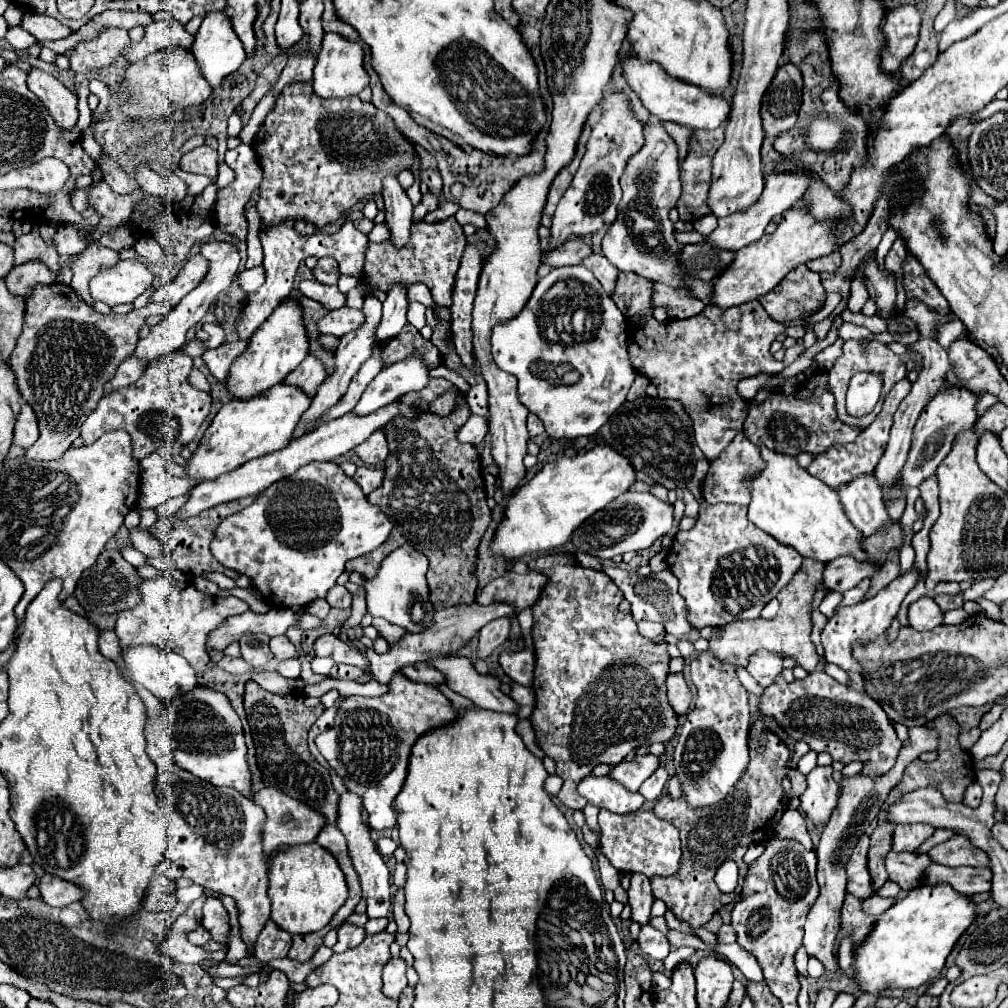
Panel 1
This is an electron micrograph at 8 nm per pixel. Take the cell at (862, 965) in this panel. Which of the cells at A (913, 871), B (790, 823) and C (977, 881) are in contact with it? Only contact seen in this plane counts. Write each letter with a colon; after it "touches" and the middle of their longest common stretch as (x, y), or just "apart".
A: touches (914, 888)
B: apart
C: touches (950, 885)

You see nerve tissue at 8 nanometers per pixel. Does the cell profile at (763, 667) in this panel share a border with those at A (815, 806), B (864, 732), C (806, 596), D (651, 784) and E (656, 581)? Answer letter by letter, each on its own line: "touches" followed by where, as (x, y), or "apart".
A: apart
B: touches (774, 680)
C: touches (764, 649)
D: apart
E: apart

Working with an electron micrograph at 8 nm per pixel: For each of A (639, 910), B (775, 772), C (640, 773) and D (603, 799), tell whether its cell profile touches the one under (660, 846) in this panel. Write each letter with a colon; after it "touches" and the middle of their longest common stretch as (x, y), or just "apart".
A: touches (641, 873)
B: touches (680, 843)
C: apart
D: touches (619, 813)

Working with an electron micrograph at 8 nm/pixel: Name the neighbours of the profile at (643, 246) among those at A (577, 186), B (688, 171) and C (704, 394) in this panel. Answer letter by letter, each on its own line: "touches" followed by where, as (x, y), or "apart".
A: touches (623, 171)
B: touches (680, 184)
C: touches (638, 275)

